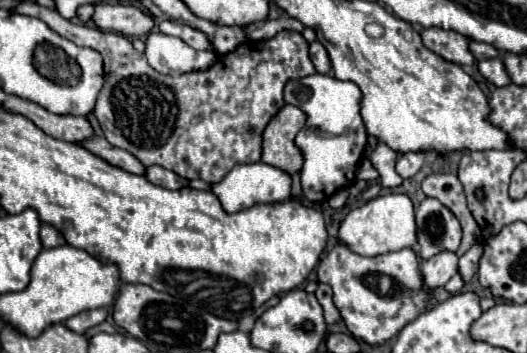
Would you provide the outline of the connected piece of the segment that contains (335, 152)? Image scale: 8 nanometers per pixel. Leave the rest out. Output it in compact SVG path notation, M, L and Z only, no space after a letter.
M312 74L290 80L284 88L284 100L306 114L306 124L294 138L304 158L300 170L302 196L310 202L326 202L338 188L356 180L356 166L364 158L368 134L360 116L362 92L354 82L342 82L328 74Z

